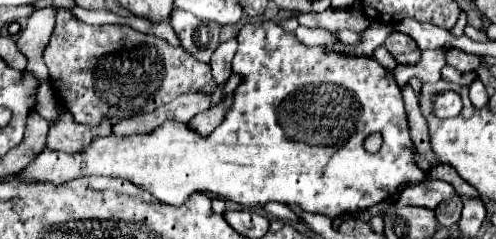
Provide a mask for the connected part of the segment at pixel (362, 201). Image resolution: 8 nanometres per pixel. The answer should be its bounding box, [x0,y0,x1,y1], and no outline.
[16,21,424,219]

